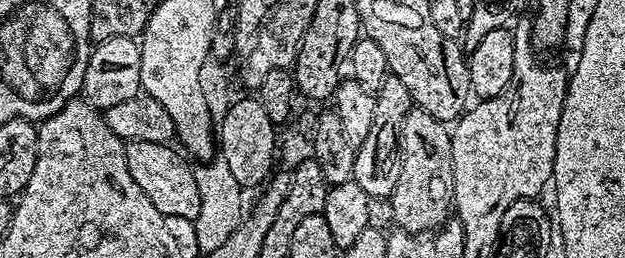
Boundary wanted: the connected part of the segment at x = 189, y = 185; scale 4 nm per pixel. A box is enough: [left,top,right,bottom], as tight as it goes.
[126,141,199,219]

